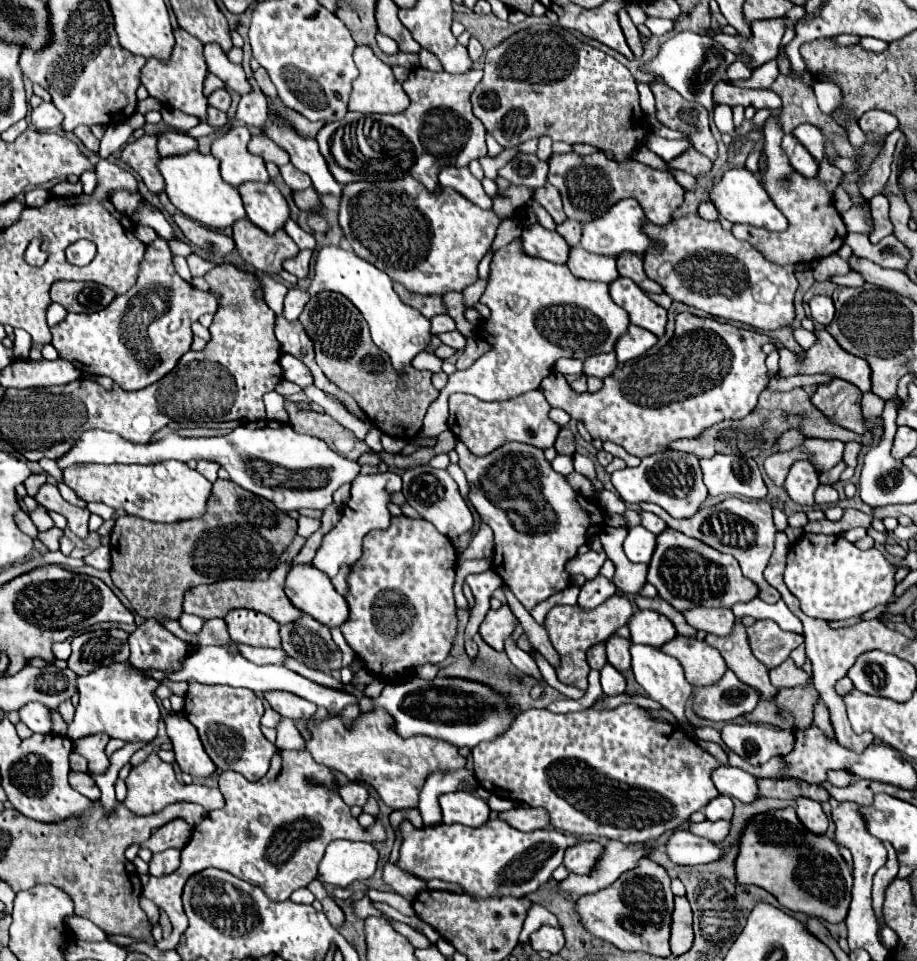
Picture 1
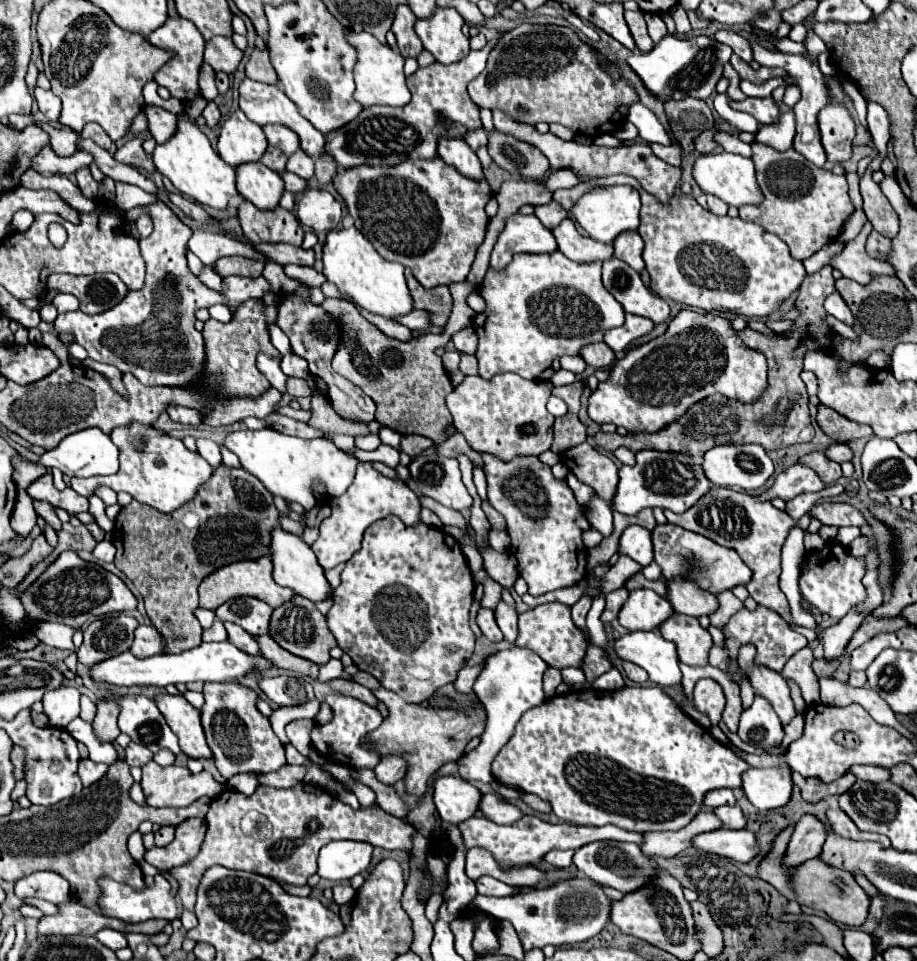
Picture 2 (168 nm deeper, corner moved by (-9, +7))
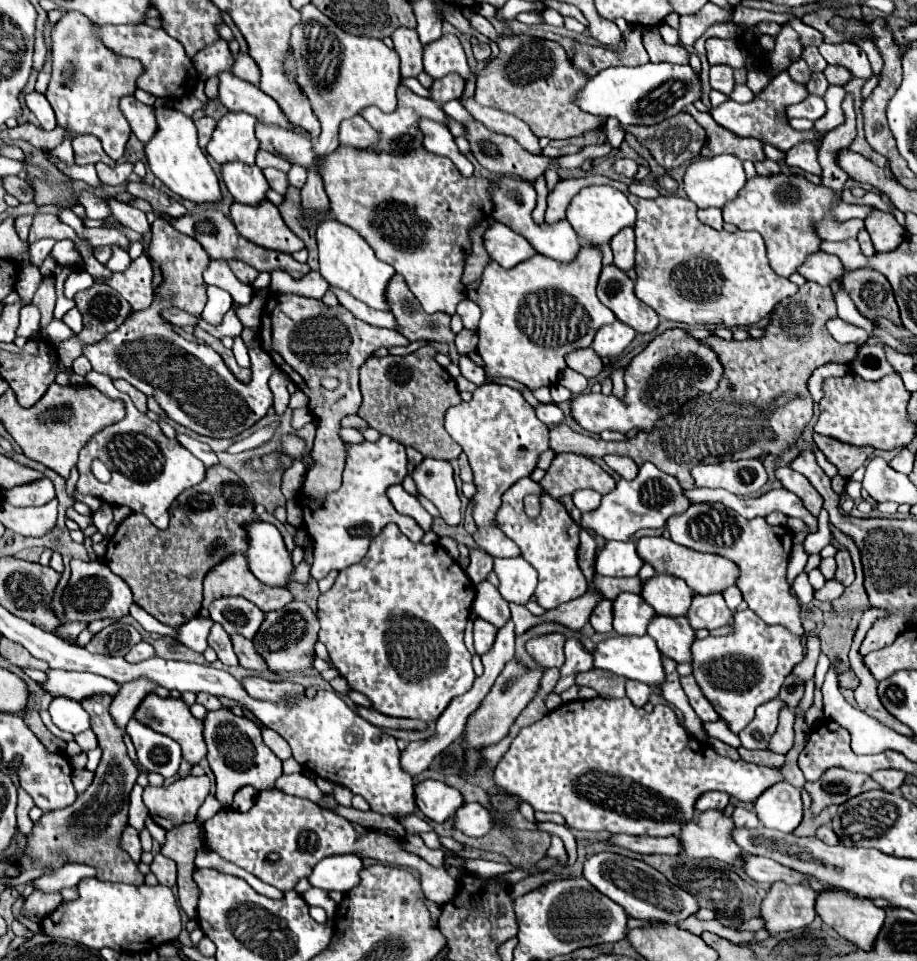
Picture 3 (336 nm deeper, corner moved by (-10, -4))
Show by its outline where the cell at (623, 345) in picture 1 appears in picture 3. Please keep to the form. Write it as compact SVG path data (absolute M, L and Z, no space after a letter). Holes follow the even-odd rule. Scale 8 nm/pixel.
M619 322L617 324L609 324L609 328L601 328L593 340L593 350L601 356L601 358L615 358L619 356L633 340L635 340L637 332Z

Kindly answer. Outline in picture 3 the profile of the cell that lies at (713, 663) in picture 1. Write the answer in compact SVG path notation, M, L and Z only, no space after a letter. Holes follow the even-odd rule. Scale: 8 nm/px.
M655 616L647 628L647 634L657 642L657 648L667 658L677 664L693 662L691 646L695 642L695 630L687 618L681 616L679 620L667 620L667 616Z

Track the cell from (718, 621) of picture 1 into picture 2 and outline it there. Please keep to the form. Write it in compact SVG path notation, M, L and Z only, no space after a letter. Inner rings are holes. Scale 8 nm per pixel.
M686 577L666 581L664 599L670 601L674 613L682 613L682 615L690 615L690 617L710 615L718 607L718 601L712 593L698 589L698 585L692 585L692 581Z

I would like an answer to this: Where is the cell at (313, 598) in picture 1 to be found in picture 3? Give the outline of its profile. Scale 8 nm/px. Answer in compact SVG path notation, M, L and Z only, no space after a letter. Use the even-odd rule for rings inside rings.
M261 520L247 524L247 532L251 536L251 548L247 550L251 572L267 586L287 588L295 566L281 532Z

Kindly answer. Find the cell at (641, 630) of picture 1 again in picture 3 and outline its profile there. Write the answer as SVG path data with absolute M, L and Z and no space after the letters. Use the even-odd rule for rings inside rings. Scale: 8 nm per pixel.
M623 592L613 602L613 616L613 628L617 634L643 636L647 634L647 626L655 618L655 612L639 594Z

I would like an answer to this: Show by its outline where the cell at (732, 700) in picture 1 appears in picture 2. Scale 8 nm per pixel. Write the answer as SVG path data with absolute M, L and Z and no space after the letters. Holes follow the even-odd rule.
M700 679L696 683L694 693L696 693L698 711L708 715L710 721L716 725L720 721L720 715L724 711L724 703L726 703L720 685L714 679Z

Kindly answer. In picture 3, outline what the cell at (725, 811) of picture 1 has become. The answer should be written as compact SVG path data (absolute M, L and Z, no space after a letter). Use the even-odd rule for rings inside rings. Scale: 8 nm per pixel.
M705 792L697 804L695 810L697 812L707 812L707 810L725 810L729 804L729 796L723 792Z

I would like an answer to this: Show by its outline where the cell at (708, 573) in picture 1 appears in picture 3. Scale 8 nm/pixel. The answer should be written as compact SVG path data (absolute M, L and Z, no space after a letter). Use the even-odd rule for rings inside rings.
M659 536L659 538L641 538L637 542L637 554L647 564L651 564L659 574L671 574L671 576L677 576L677 578L685 580L697 594L715 594L715 592L721 594L729 586L735 586L735 582L739 578L739 568L731 560L715 556L715 554L703 554L703 552L697 552L697 550L679 546L673 540L667 540L663 536Z

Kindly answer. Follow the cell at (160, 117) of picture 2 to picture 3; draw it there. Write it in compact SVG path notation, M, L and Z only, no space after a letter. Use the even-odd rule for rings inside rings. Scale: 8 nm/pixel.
M127 96L121 100L121 110L125 114L125 118L131 124L133 134L147 144L155 132L157 132L157 120L155 120L155 108L141 104L135 96Z

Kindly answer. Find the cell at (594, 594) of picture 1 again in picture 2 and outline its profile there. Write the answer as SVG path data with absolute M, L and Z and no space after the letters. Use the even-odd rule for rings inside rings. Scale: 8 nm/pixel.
M584 595L584 597L580 597L580 601L572 607L572 621L574 621L574 625L578 625L578 629L584 631L586 641L590 641L590 635L588 635L588 629L586 629L586 613L588 613L590 605L592 605L592 599Z

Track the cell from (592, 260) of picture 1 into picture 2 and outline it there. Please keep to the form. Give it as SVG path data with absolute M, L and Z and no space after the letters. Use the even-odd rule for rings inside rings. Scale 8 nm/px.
M564 219L554 229L554 239L558 245L558 251L564 253L568 259L578 263L590 263L590 261L606 261L614 255L612 245L604 245L600 241L594 241L590 237L582 237L572 219Z

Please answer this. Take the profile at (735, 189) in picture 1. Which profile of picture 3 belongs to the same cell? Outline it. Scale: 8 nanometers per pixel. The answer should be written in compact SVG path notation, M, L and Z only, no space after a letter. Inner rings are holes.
M729 154L691 162L683 178L689 200L699 208L723 208L727 202L739 196L745 184L747 178L741 160Z

